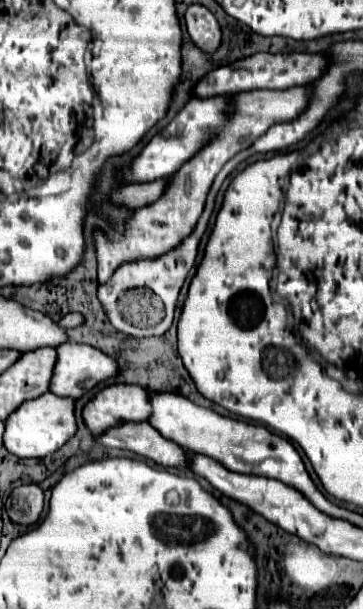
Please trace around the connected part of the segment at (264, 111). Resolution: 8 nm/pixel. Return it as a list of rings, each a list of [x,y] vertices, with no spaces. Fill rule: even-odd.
[[[290,87],[284,91],[272,91],[272,89],[256,89],[256,91],[246,91],[246,93],[236,93],[234,95],[234,113],[230,113],[226,127],[222,129],[220,137],[216,137],[208,147],[198,151],[188,163],[182,165],[178,173],[174,173],[174,181],[168,185],[166,193],[148,207],[140,207],[134,211],[132,219],[126,225],[124,235],[112,235],[104,237],[100,231],[94,235],[96,237],[96,257],[98,257],[98,281],[104,285],[122,261],[138,261],[146,257],[160,257],[162,253],[168,253],[170,249],[176,249],[192,231],[194,225],[198,223],[198,217],[202,215],[206,195],[210,191],[210,185],[222,165],[230,161],[236,153],[242,149],[250,147],[270,125],[276,123],[286,123],[294,121],[300,117],[302,111],[306,111],[306,105],[310,105],[310,95],[312,87]]]

